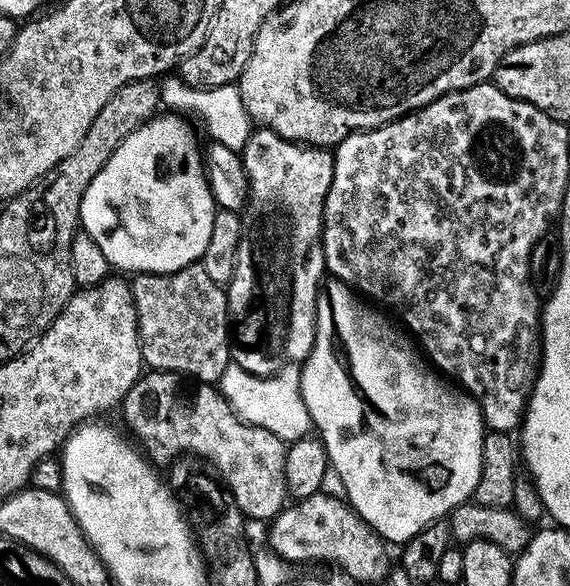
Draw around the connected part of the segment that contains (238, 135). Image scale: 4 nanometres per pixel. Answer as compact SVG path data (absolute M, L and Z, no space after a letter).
M169 73L158 82L158 100L170 112L202 119L211 135L209 137L232 151L239 153L252 135L253 122L243 105L242 95L236 84L208 88L189 87L178 74Z

